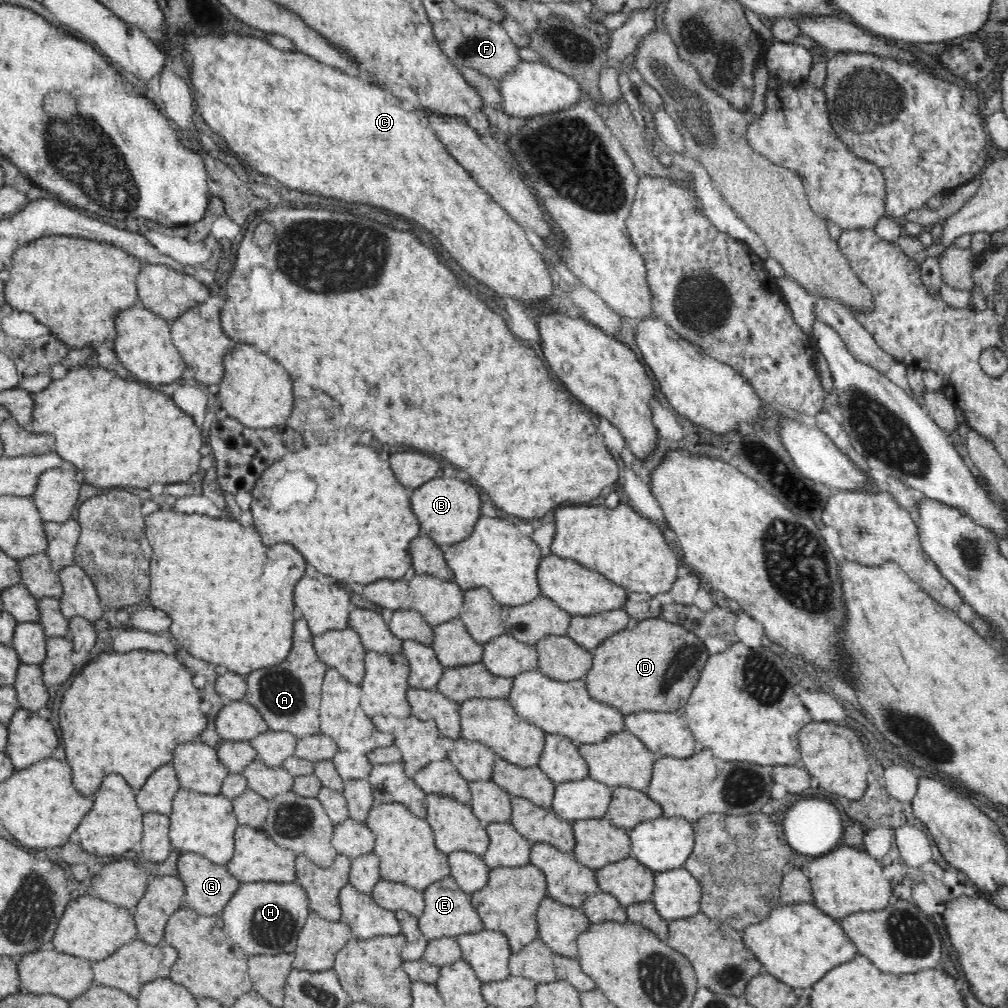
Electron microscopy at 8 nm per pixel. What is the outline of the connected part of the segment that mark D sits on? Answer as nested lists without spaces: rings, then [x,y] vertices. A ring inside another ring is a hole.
[[[654,617],[654,638],[638,638],[636,622],[621,631],[630,634],[630,638],[608,636],[591,651],[592,666],[584,678],[590,696],[622,711],[624,715],[642,711],[681,711],[708,660],[702,639],[679,624],[660,617]]]

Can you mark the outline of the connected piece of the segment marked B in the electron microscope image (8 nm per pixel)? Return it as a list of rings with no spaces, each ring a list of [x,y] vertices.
[[[436,478],[416,490],[411,490],[410,503],[412,511],[418,517],[422,533],[441,548],[468,539],[473,534],[478,517],[481,515],[478,490],[454,478]]]

